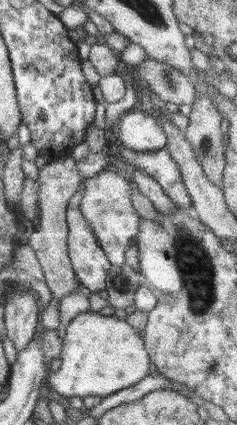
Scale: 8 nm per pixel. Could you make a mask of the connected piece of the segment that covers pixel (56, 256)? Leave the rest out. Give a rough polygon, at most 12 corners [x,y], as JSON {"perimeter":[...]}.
{"perimeter":[[72,155],[38,173],[40,227],[28,241],[57,299],[79,289],[67,206],[83,185]]}

